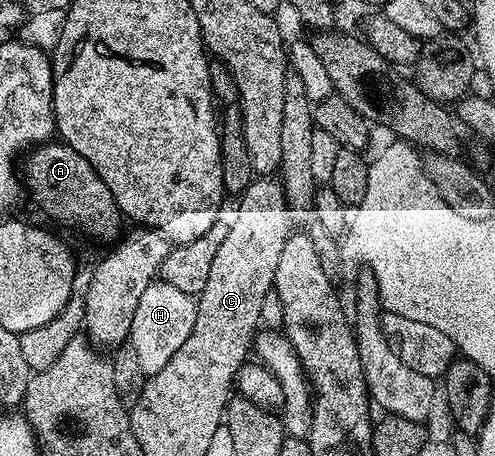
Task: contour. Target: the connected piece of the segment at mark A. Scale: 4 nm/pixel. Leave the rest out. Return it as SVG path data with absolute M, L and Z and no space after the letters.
M48 141L32 148L24 161L21 179L25 184L26 194L27 191L31 194L32 201L49 218L56 219L91 239L100 239L106 245L114 244L120 238L125 216L119 210L113 193L109 193L105 181L99 179L99 174L81 153L65 142Z

